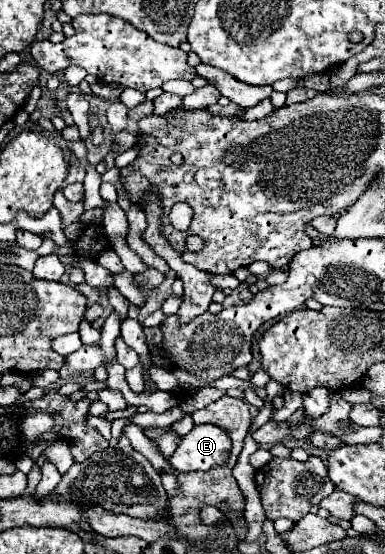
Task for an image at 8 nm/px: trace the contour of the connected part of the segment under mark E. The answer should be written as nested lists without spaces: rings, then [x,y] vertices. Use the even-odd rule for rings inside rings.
[[[196,425],[188,435],[182,437],[178,449],[170,457],[174,469],[188,471],[210,471],[228,463],[232,451],[232,439],[226,429],[218,425]]]

